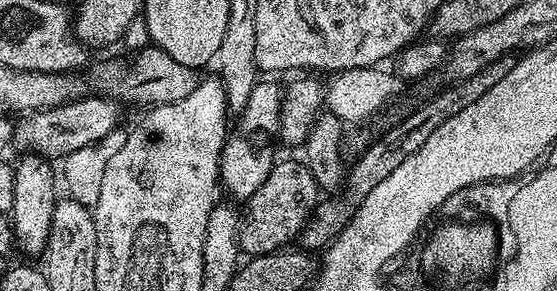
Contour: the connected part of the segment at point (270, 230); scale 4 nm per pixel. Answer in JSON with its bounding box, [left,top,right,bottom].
[238,158,320,257]

